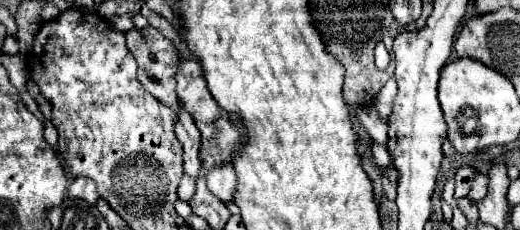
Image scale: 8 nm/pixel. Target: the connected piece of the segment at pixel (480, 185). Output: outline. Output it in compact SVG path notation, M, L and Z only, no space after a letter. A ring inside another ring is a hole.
M475 174L475 182L473 182L473 188L471 188L471 192L467 194L471 200L481 200L485 194L487 194L487 182L489 182L489 178L487 178L487 174Z

